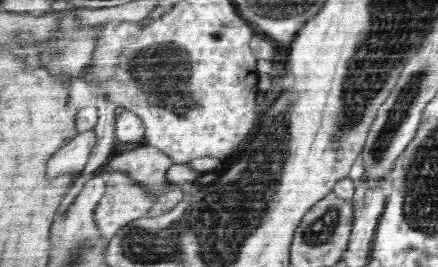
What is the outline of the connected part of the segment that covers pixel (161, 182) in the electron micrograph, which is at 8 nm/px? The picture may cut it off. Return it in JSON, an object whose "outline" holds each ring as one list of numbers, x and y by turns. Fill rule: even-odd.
{"outline":[[145,144,112,156,105,165,106,174,111,171,127,173,131,179,143,185,151,193,151,197,155,197,155,204,147,214,151,218,167,214,183,198,179,188,167,192,167,184,173,183,167,183,166,174,173,166,171,157,159,148]]}

